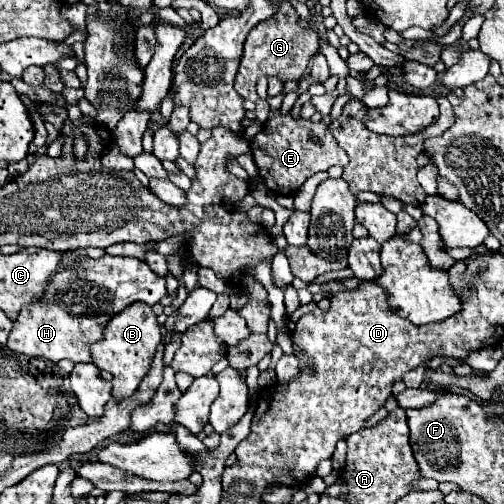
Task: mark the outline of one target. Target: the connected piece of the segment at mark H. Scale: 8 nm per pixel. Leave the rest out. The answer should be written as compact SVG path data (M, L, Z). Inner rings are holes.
M103 255L99 259L83 259L77 269L53 273L49 285L45 285L45 293L41 293L41 301L33 301L33 305L21 309L13 323L7 347L15 353L45 357L53 363L61 359L91 363L89 347L103 339L103 329L109 323L109 317L121 313L135 301L155 305L165 295L165 279L157 277L149 265L137 257Z

